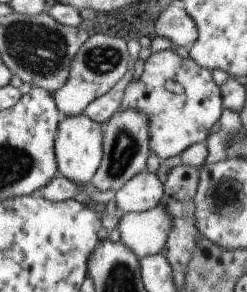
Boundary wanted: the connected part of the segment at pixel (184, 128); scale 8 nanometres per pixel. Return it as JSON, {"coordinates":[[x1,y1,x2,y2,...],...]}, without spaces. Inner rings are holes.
{"coordinates":[[175,49,162,50,153,53,144,64,144,72,139,79,133,79,125,88,123,98,117,110,140,110,148,118,148,136,150,136,151,151,161,160,182,154,184,150,208,140,208,136,218,124,224,110,220,88,214,83,211,71,192,61,192,58,182,58]]}

